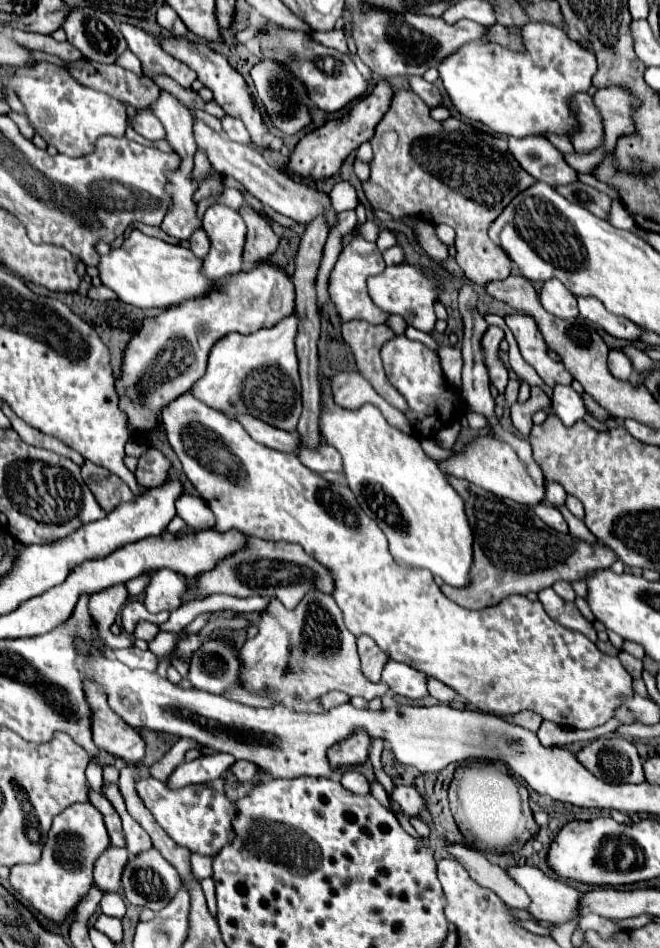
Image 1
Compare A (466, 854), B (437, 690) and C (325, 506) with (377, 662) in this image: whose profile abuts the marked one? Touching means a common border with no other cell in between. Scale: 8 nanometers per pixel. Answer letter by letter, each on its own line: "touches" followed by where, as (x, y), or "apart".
A: apart
B: apart
C: touches (375, 644)

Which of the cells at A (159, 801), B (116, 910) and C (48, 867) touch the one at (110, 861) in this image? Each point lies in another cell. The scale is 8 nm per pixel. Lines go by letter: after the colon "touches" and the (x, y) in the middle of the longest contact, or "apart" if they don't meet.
A: apart
B: touches (111, 892)
C: touches (95, 863)

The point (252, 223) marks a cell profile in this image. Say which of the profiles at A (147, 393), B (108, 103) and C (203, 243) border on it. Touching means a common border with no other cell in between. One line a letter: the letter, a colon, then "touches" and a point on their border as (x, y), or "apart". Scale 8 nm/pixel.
A: touches (256, 264)
B: apart
C: apart

